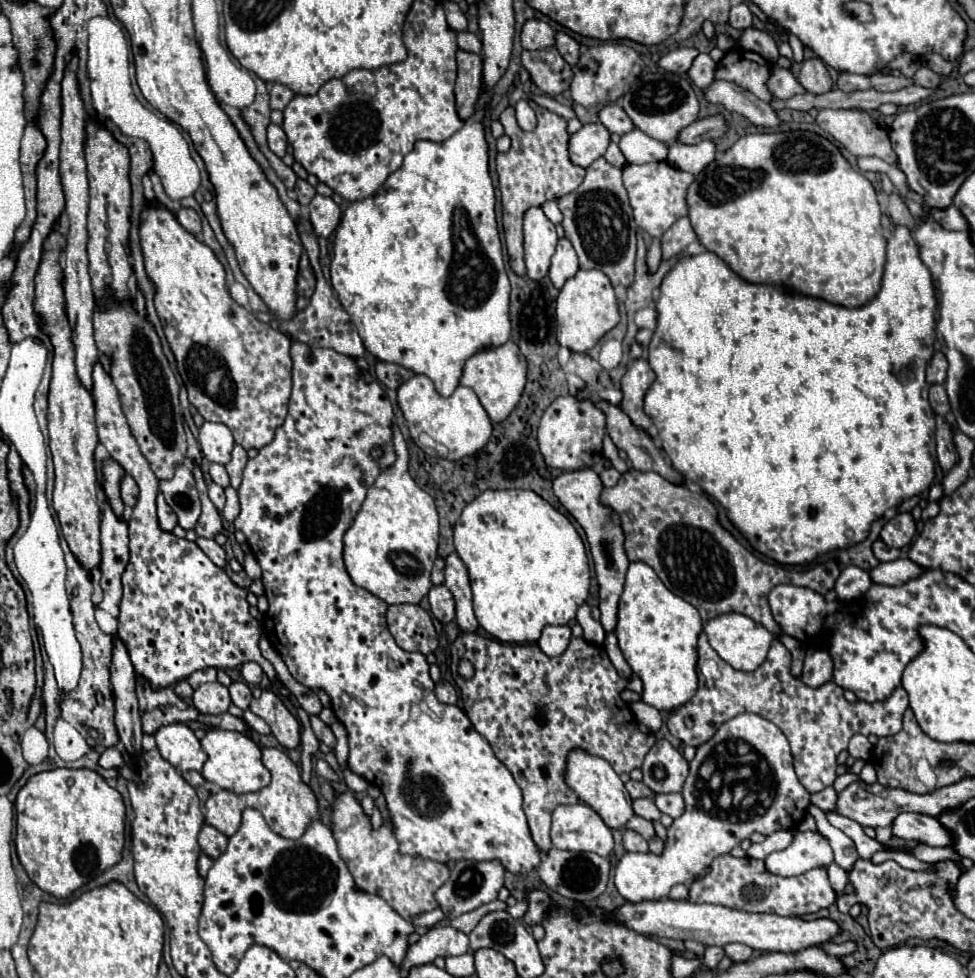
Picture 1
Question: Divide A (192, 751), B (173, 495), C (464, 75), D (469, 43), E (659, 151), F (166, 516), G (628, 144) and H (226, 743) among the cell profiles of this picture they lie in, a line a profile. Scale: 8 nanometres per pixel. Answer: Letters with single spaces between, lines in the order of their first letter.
A
B
C
D
E G
F
H

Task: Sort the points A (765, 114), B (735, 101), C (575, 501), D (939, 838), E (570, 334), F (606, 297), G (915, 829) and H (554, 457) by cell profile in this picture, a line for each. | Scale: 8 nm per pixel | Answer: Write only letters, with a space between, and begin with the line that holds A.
A B
C
D G
E F
H

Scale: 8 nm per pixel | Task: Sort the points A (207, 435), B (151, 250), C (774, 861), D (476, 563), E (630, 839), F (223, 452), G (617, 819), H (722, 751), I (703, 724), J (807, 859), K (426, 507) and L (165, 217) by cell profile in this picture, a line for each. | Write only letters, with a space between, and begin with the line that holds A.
A F
B L
C J
D
E
G
H
I
K

